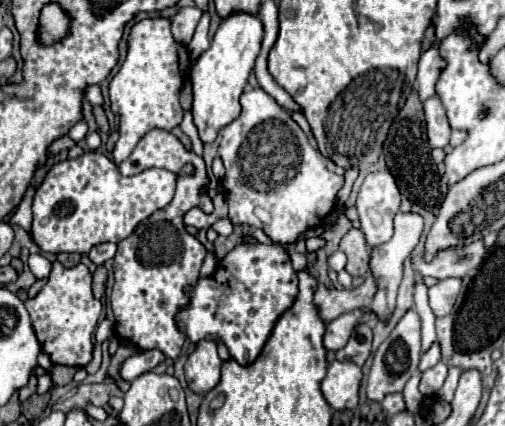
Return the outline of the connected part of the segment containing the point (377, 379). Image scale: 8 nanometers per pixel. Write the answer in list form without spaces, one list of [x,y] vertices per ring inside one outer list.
[[[409,310],[397,322],[391,336],[379,346],[379,350],[373,356],[373,364],[367,380],[367,398],[373,402],[381,402],[391,392],[403,392],[403,386],[407,384],[407,380],[413,374],[417,374],[419,358],[421,358],[421,322],[419,322],[419,316],[413,310]]]

